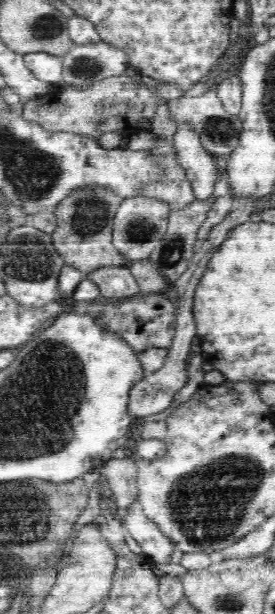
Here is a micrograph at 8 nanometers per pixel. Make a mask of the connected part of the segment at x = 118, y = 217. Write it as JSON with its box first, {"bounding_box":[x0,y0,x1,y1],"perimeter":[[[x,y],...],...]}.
{"bounding_box":[113,196,171,261],"perimeter":[[[141,196],[123,199],[113,220],[113,245],[130,261],[150,258],[165,236],[170,212],[171,207],[163,200]]]}

